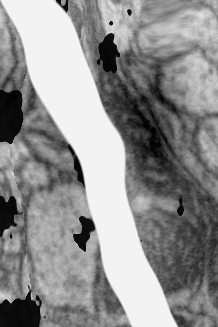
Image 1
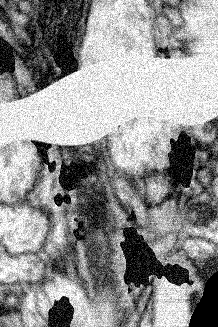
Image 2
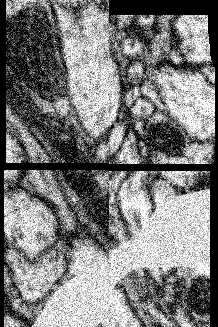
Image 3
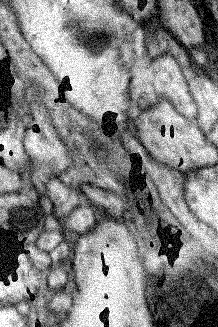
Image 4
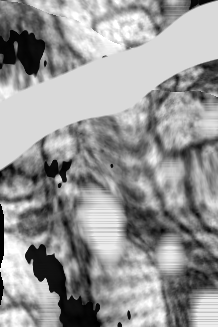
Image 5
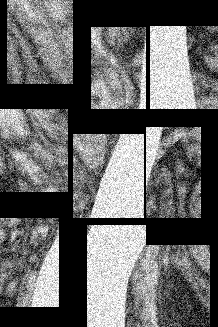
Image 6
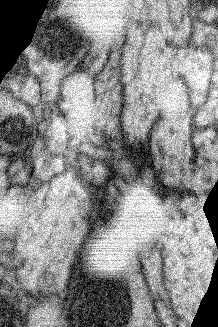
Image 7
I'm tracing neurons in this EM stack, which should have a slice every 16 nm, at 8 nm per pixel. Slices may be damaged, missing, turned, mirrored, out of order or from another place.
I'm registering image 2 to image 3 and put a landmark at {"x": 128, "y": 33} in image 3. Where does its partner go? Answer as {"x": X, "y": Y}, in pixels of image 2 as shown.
{"x": 184, "y": 49}

